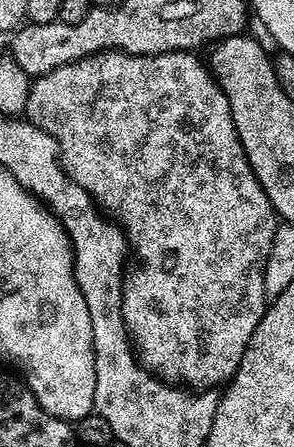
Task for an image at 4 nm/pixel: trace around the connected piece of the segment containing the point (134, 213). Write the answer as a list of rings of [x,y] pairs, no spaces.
[[[116,50],[102,51],[99,54],[85,56],[75,63],[63,64],[59,68],[53,69],[44,75],[38,76],[32,82],[31,90],[27,92],[27,110],[25,118],[28,123],[35,127],[40,127],[49,137],[53,137],[59,146],[59,164],[62,165],[64,173],[71,178],[77,185],[81,185],[81,189],[85,189],[94,199],[96,207],[100,211],[106,213],[114,222],[118,223],[123,229],[124,235],[127,236],[127,245],[132,256],[139,258],[141,267],[126,276],[123,285],[123,320],[127,326],[127,333],[131,336],[131,346],[136,352],[143,356],[144,366],[151,371],[156,371],[156,374],[163,379],[164,382],[169,382],[173,385],[184,385],[189,389],[219,389],[230,383],[232,377],[237,373],[237,369],[241,365],[241,357],[245,353],[245,349],[249,345],[249,341],[253,337],[253,333],[257,329],[257,325],[261,321],[261,317],[266,313],[269,300],[265,293],[265,261],[269,257],[269,245],[273,245],[273,233],[277,226],[277,216],[273,205],[270,204],[269,197],[258,183],[257,177],[254,175],[253,169],[250,167],[249,161],[246,159],[245,149],[239,140],[237,129],[234,127],[233,117],[230,113],[229,101],[226,99],[225,93],[219,87],[218,82],[211,74],[211,68],[206,62],[203,63],[198,59],[199,55],[191,51],[173,51],[163,52],[161,55],[127,55]]]

